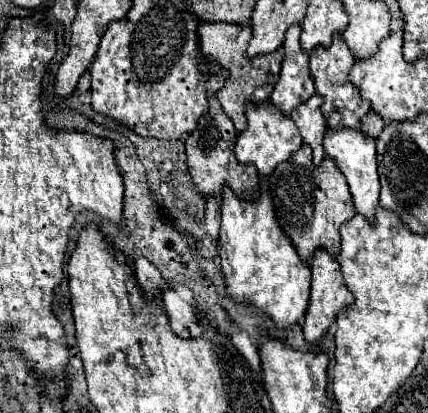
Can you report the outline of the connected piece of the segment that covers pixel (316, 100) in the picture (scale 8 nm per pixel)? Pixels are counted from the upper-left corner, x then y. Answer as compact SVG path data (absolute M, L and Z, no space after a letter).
M317 93L313 97L309 97L309 101L297 105L297 109L291 111L291 119L297 123L303 143L307 143L313 149L313 163L321 163L321 159L325 157L323 151L323 135L327 131L327 121L321 113L321 103L323 97L319 97Z

